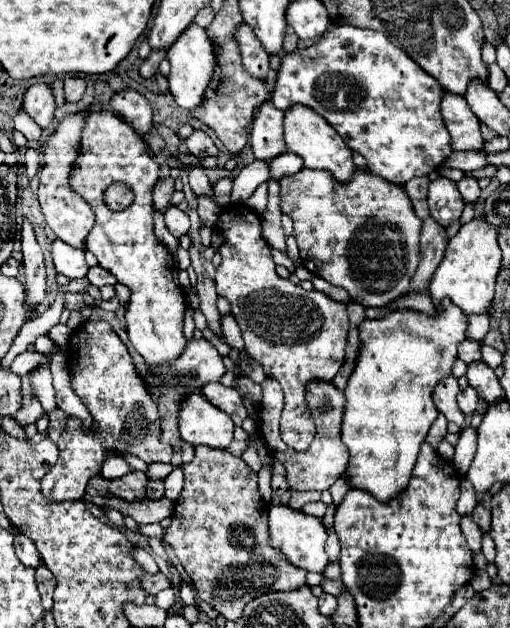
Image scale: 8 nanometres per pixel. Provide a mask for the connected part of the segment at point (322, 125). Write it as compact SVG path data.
M293 105L285 111L285 143L287 143L287 151L297 153L305 161L305 167L327 169L333 173L337 181L343 181L343 183L351 179L351 173L355 169L355 163L351 159L351 149L343 139L339 139L337 131L311 107Z

